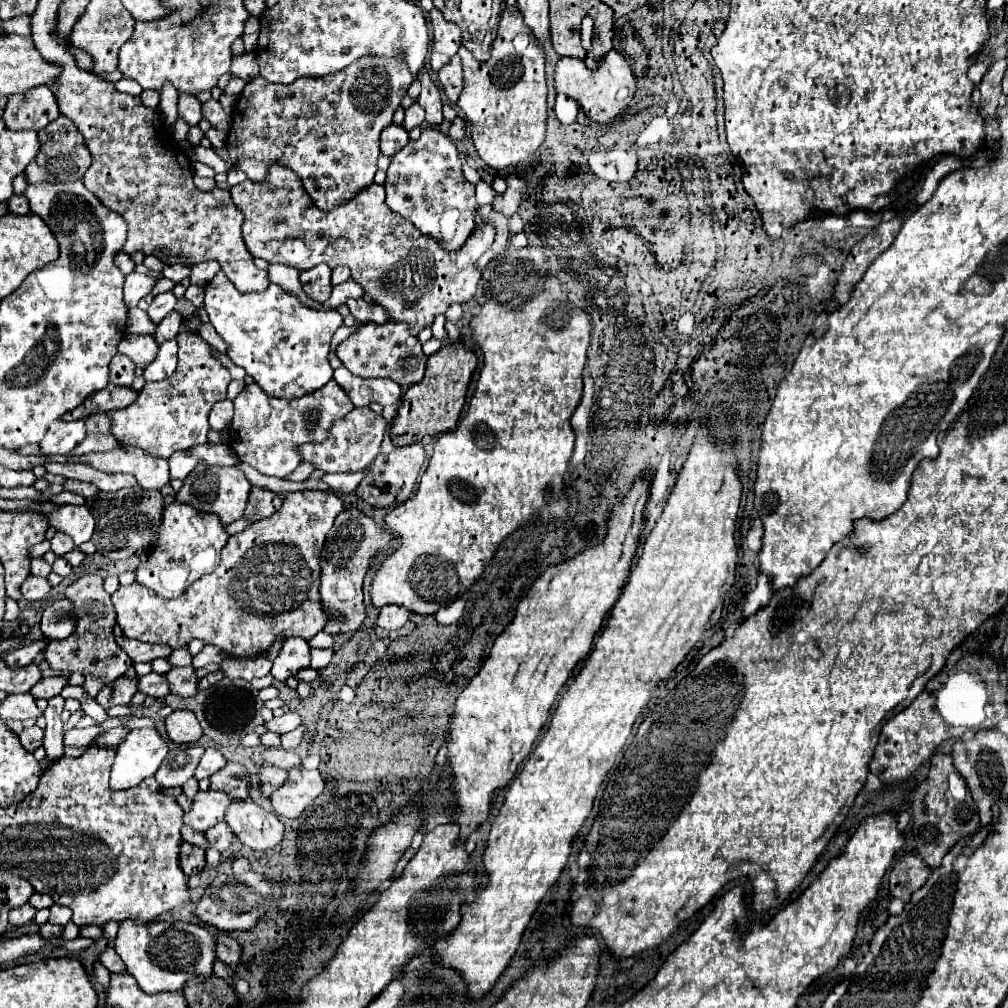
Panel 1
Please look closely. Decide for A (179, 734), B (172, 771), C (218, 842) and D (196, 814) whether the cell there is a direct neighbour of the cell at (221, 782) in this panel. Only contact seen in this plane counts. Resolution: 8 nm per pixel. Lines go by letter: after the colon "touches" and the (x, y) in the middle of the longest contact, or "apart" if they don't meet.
A: apart
B: apart
C: apart
D: touches (225, 793)

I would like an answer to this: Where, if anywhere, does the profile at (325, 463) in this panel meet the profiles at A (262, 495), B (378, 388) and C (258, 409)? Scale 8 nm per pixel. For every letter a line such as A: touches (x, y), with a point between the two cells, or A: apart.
A: apart
B: touches (362, 406)
C: touches (324, 438)

